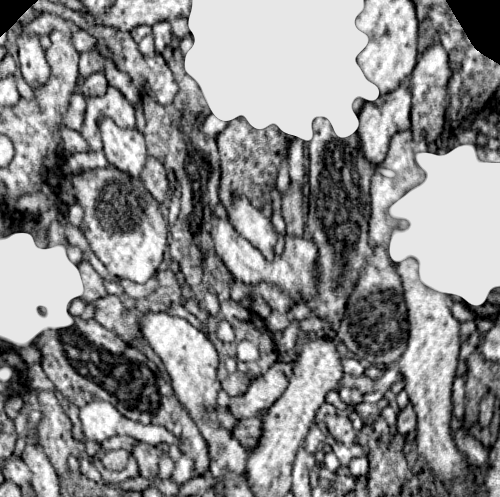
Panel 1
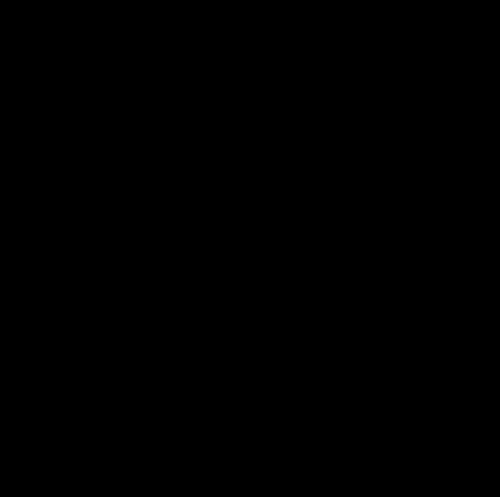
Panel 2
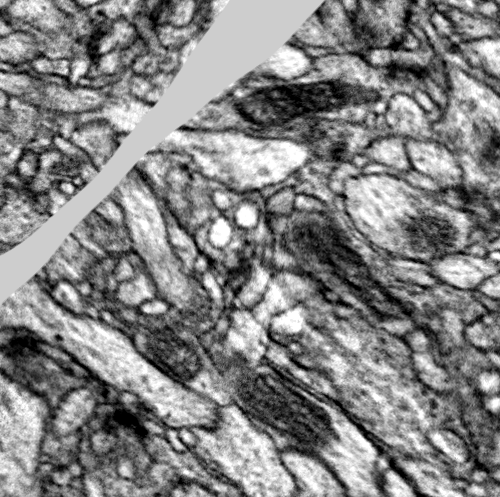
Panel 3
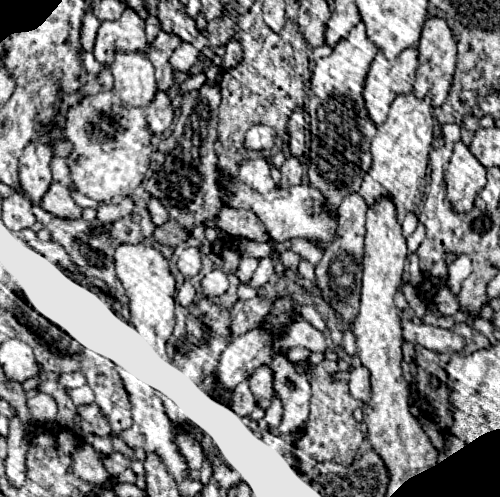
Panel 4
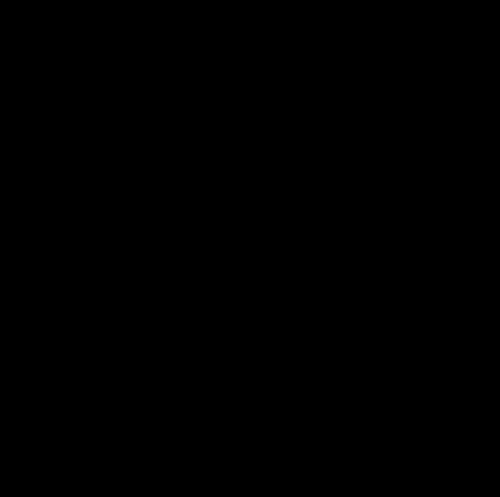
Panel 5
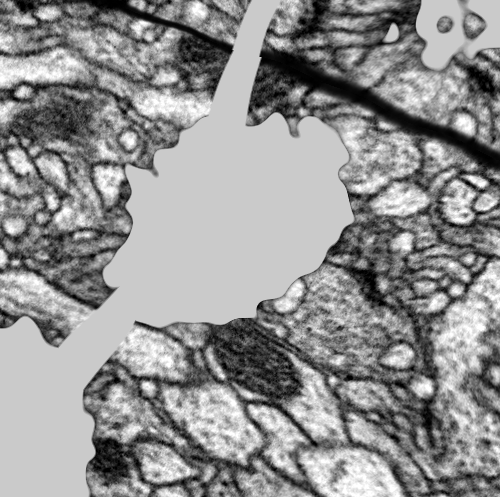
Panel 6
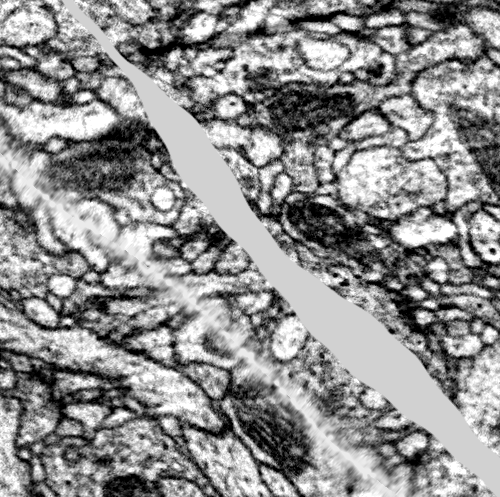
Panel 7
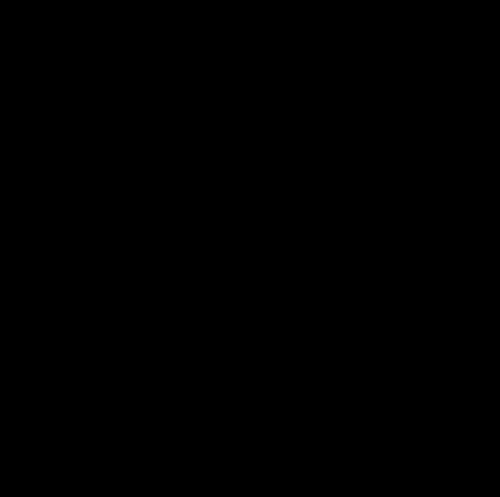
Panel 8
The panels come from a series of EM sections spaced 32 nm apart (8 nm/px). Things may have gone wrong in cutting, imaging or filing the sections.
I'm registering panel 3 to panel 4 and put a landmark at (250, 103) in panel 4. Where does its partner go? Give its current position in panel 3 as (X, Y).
(363, 354)

